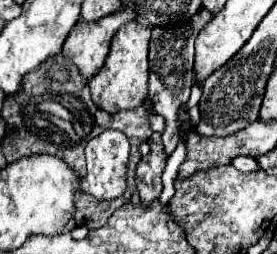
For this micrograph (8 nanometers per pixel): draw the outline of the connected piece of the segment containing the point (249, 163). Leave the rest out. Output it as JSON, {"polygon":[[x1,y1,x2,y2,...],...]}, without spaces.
{"polygon":[[237,156,237,158,233,160,233,166,235,166,237,170,241,170,241,172,257,172,257,170,259,170,259,168,257,168,257,160,251,158,251,156]]}

